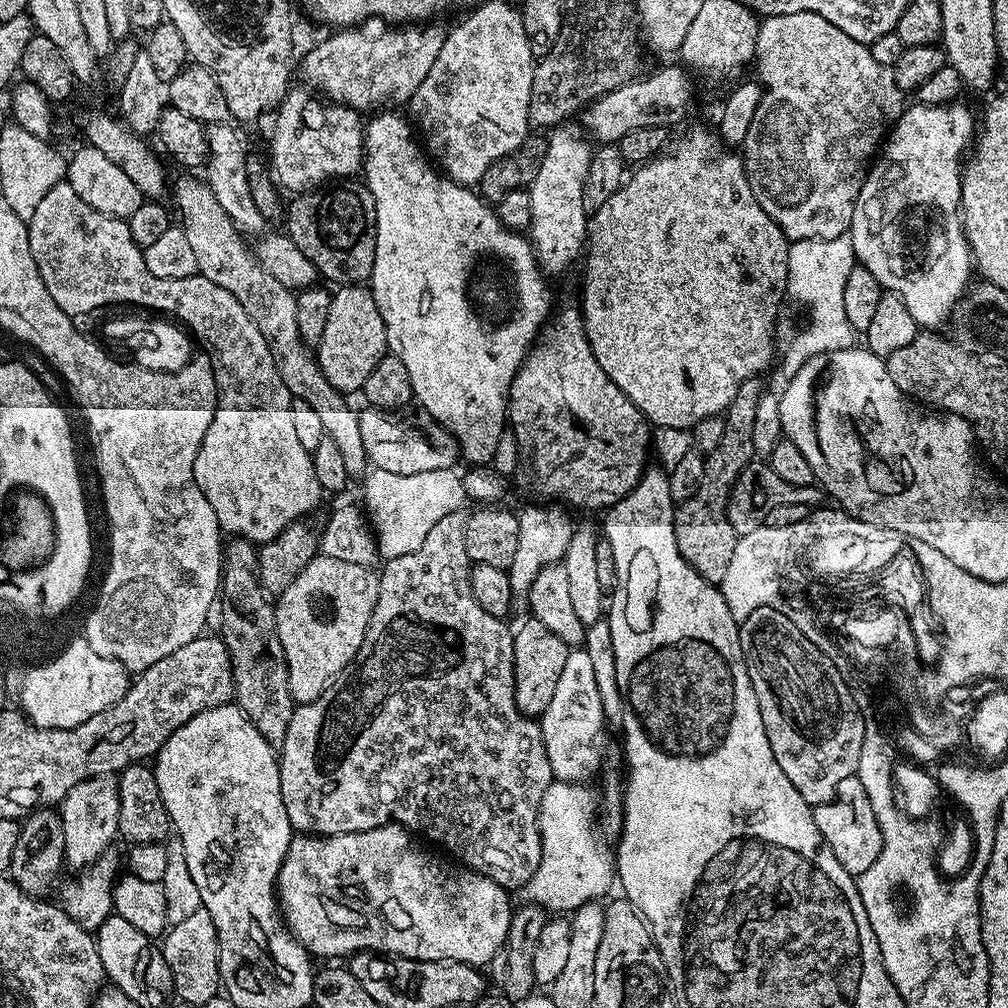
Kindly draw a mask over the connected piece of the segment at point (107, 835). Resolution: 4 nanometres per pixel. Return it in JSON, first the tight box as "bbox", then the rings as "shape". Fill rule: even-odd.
{"bbox":[58,776,118,870],"shape":[[[89,776],[87,780],[78,782],[70,794],[66,794],[63,804],[58,811],[62,818],[64,831],[64,863],[70,869],[83,870],[93,864],[97,858],[109,849],[108,844],[118,836],[118,786],[117,777]]]}

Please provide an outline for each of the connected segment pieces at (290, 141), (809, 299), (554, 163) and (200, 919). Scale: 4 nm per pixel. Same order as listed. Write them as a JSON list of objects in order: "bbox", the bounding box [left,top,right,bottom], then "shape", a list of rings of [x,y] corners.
[{"bbox":[270,87,365,194],"shape":[[[289,87],[288,97],[281,102],[274,116],[276,121],[272,124],[270,168],[274,173],[277,185],[285,193],[299,194],[311,192],[329,182],[339,181],[341,178],[355,177],[364,166],[365,125],[362,123],[361,113],[357,112],[355,108],[345,107],[344,104],[333,104],[320,98],[312,100],[313,93],[307,87],[296,87]]]},{"bbox":[771,234,858,393],"shape":[[[848,234],[825,240],[794,240],[789,243],[787,295],[791,299],[793,296],[808,311],[808,325],[797,334],[796,345],[785,350],[780,369],[778,364],[771,373],[772,384],[776,387],[773,389],[777,393],[784,392],[794,374],[798,374],[803,364],[815,361],[815,356],[827,357],[857,343],[858,334],[846,319],[846,309],[842,303],[846,278],[856,263],[852,237]]]},{"bbox":[528,122,592,272],"shape":[[[574,122],[557,125],[548,138],[542,170],[528,188],[532,226],[530,243],[536,253],[541,272],[564,272],[581,259],[586,248],[589,213],[582,206],[582,186],[586,186],[586,170],[592,161],[592,148],[578,138],[581,127]]]},{"bbox":[162,912,221,1006],"shape":[[[195,912],[183,922],[171,925],[163,937],[162,951],[172,975],[175,999],[180,999],[184,1004],[198,1006],[202,1002],[210,1002],[221,991],[218,934],[208,912]]]}]

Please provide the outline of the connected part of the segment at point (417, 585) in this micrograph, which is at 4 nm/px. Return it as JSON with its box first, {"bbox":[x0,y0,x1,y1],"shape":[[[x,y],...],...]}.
{"bbox":[278,510,554,890],"shape":[[[464,510],[447,514],[431,527],[418,550],[395,557],[379,569],[378,602],[374,606],[374,614],[370,618],[358,654],[319,698],[309,704],[299,705],[292,713],[284,744],[278,749],[280,789],[282,802],[286,806],[286,818],[290,818],[297,833],[337,836],[374,830],[390,823],[400,824],[425,841],[433,840],[434,843],[441,844],[449,852],[447,855],[463,867],[481,872],[506,890],[520,890],[526,882],[530,882],[530,878],[534,878],[534,870],[538,870],[538,862],[542,858],[540,807],[542,794],[546,794],[546,786],[552,784],[554,777],[550,758],[546,758],[544,735],[539,723],[531,716],[524,716],[514,702],[513,629],[508,629],[501,617],[486,614],[486,610],[478,606],[474,593],[470,591],[470,561],[466,554],[464,537],[468,518],[469,513]]]}

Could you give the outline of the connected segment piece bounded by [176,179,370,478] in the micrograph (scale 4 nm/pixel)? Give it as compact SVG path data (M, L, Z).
M203 179L177 182L176 208L180 211L179 227L183 228L186 239L190 241L190 246L194 250L199 275L210 278L210 282L218 282L222 290L238 298L242 310L246 310L246 314L250 314L258 330L262 330L262 338L266 338L270 358L274 358L274 366L286 390L290 390L292 397L306 402L319 415L324 435L334 442L334 446L338 446L349 478L363 477L369 471L370 465L366 446L362 446L360 417L357 409L354 410L348 405L349 397L334 390L334 386L326 382L326 374L322 374L313 349L308 348L306 342L302 342L294 311L296 298L293 289L282 286L278 278L271 276L260 265L253 249L249 245L248 248L244 245L245 237L241 230L218 204L218 199Z

